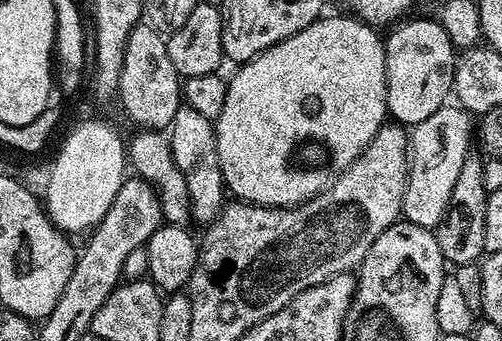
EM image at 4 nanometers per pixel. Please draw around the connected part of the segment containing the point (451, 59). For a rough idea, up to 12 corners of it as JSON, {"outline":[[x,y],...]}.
{"outline":[[434,18],[385,39],[387,114],[433,117],[452,98],[457,54]]}

